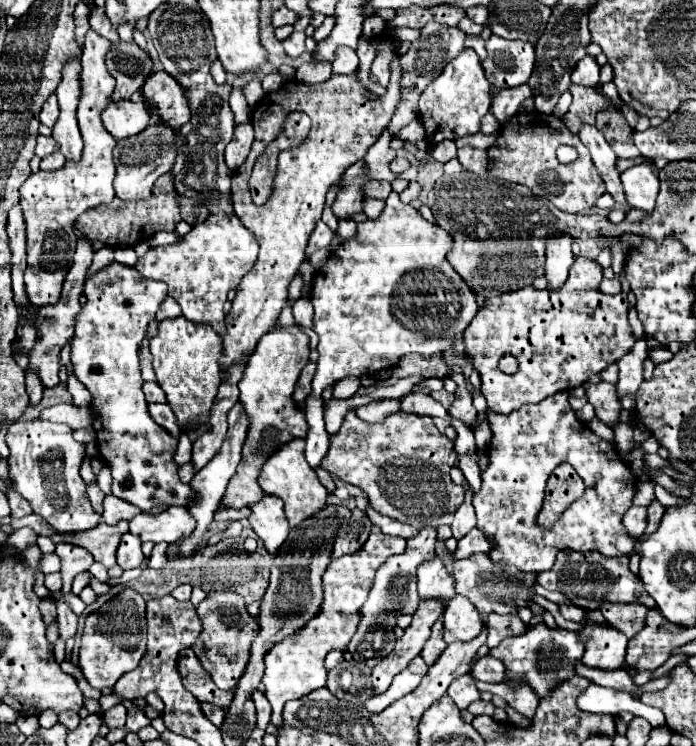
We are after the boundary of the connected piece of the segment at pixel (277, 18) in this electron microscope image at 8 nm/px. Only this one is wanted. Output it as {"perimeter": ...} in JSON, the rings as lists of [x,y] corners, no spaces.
{"perimeter":[[[286,7],[280,8],[273,13],[273,26],[275,28],[284,25],[293,25],[298,16]]]}

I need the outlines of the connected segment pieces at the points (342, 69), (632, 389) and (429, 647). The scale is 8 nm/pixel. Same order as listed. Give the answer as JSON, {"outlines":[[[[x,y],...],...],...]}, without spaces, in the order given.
{"outlines":[[[[339,48],[335,60],[333,60],[333,72],[335,74],[349,74],[353,70],[357,70],[359,66],[359,58],[357,52],[353,48]]],[[[641,336],[631,352],[623,356],[623,360],[617,362],[619,366],[619,380],[616,390],[619,395],[635,394],[643,382],[643,360],[647,356],[647,344],[645,336]]],[[[437,620],[433,626],[431,626],[431,636],[429,636],[429,640],[425,642],[425,648],[421,650],[421,656],[423,656],[423,660],[431,666],[435,660],[437,660],[437,656],[445,650],[445,640],[443,640],[443,622],[441,620]]]]}

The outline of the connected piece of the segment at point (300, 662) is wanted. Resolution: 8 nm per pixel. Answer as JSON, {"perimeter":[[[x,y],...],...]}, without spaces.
{"perimeter":[[[372,526],[371,534],[363,548],[351,556],[341,556],[341,558],[331,558],[325,574],[323,574],[323,608],[319,610],[319,616],[311,618],[303,628],[297,632],[289,634],[285,640],[275,644],[267,654],[265,654],[265,674],[263,674],[263,684],[265,684],[265,696],[273,706],[271,722],[275,726],[281,724],[281,710],[287,700],[297,700],[307,696],[311,690],[325,686],[327,682],[327,670],[323,666],[325,656],[339,648],[347,650],[353,634],[357,632],[359,620],[361,620],[361,604],[367,600],[367,592],[371,590],[371,580],[375,578],[375,572],[391,558],[403,552],[405,548],[405,538],[397,536],[387,536],[383,534],[377,526]]]}

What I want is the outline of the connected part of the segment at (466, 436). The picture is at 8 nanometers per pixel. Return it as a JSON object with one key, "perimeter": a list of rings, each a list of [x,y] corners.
{"perimeter":[[[443,412],[443,418],[457,430],[457,448],[455,448],[455,452],[457,452],[457,454],[473,454],[477,446],[475,446],[473,432],[467,428],[467,424],[461,422],[461,420],[451,418],[447,412]]]}

